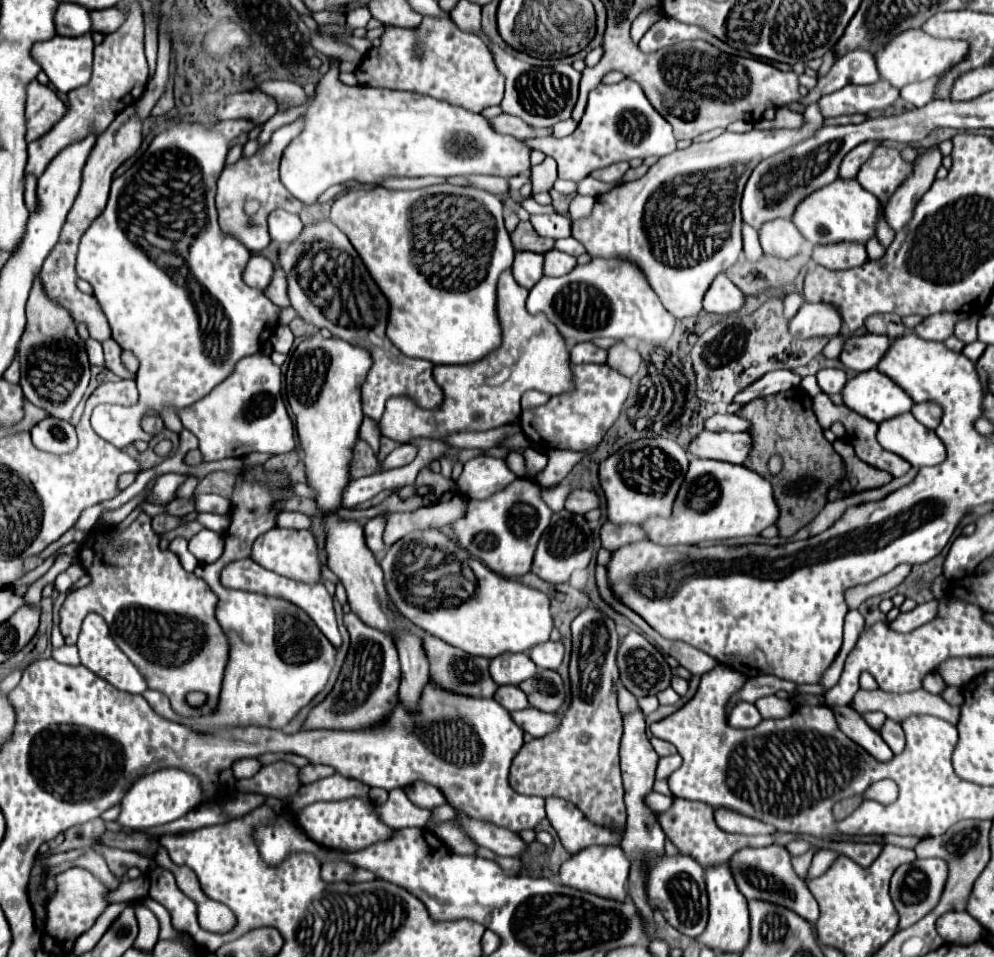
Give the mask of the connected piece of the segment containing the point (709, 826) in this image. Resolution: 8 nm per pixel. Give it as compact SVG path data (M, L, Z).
M674 799L674 811L666 811L666 815L658 815L658 821L670 841L680 849L680 853L694 857L702 867L706 863L728 863L728 859L744 847L768 847L774 843L776 835L762 835L762 837L748 837L748 835L732 835L714 823L714 809L700 801L684 801Z

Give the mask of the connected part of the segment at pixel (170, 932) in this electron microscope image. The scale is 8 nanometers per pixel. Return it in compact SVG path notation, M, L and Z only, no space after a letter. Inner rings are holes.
M144 897L142 899L144 903L150 903L150 909L154 911L154 915L158 915L158 921L160 921L160 939L180 939L180 931L176 931L172 925L170 925L170 915L168 915L168 911L160 905L160 903L156 903L154 899L150 899L150 897Z

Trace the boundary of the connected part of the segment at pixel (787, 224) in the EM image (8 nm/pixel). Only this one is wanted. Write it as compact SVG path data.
M774 219L770 223L762 225L760 231L760 245L766 255L790 259L800 253L800 247L804 243L804 237L794 227L792 221L786 219Z

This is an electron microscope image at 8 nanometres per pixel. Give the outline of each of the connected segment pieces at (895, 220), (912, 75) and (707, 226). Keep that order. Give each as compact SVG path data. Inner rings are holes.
M932 147L926 155L920 155L914 163L918 163L914 175L906 183L902 183L902 187L898 187L894 197L890 197L890 201L884 207L884 219L890 225L890 229L894 229L894 233L902 231L910 223L916 203L934 183L936 171L942 165L942 155L938 147Z
M908 29L908 31L898 33L888 45L884 45L876 53L876 65L878 65L880 79L888 81L896 89L902 89L908 83L926 81L926 79L942 75L944 71L954 67L954 63L958 63L962 55L966 55L966 43L962 41L934 39L926 35L922 29Z
M810 103L804 113L806 123L800 129L752 129L748 133L724 131L720 137L708 143L692 143L688 149L676 149L674 153L660 157L648 173L636 181L622 183L612 191L600 195L588 217L572 223L572 237L578 239L588 255L606 259L626 259L634 263L648 279L652 291L658 295L666 311L676 319L696 317L702 313L702 299L716 275L730 269L742 253L742 217L740 199L744 185L754 167L778 151L792 147L798 139L806 139L810 131L822 127L822 113L818 103Z

